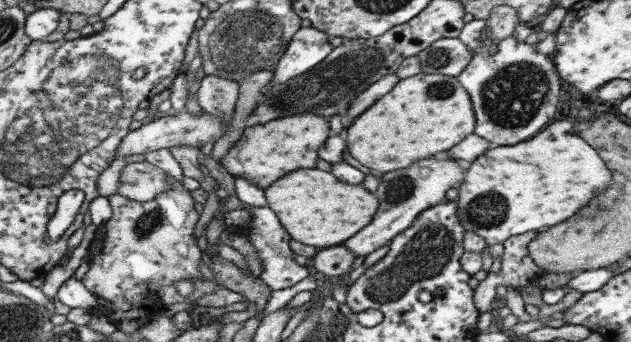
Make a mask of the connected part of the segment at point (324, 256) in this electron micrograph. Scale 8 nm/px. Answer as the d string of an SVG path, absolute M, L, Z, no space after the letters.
M341 245L318 249L311 258L313 266L320 277L325 279L351 271L350 267L355 258Z

